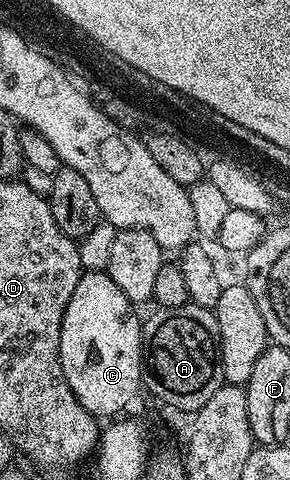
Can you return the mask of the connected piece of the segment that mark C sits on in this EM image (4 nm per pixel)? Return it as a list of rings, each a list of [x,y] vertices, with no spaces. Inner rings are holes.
[[[88,270],[82,274],[77,280],[77,288],[73,288],[73,296],[69,296],[61,324],[59,359],[65,380],[69,388],[73,388],[73,396],[77,396],[81,408],[85,408],[85,412],[89,412],[96,420],[111,420],[122,415],[126,411],[123,409],[134,400],[139,386],[141,390],[145,378],[143,327],[135,310],[136,303],[128,300],[125,292],[121,292],[121,288],[117,288],[117,284],[113,284],[111,277],[102,270]]]

